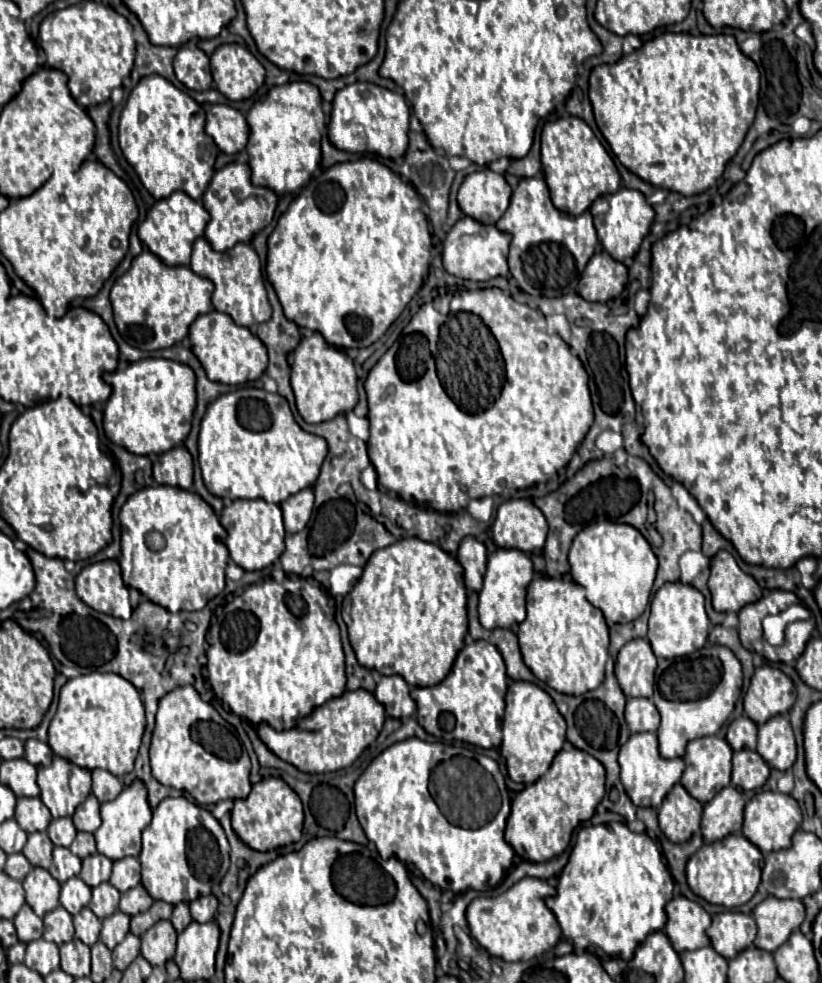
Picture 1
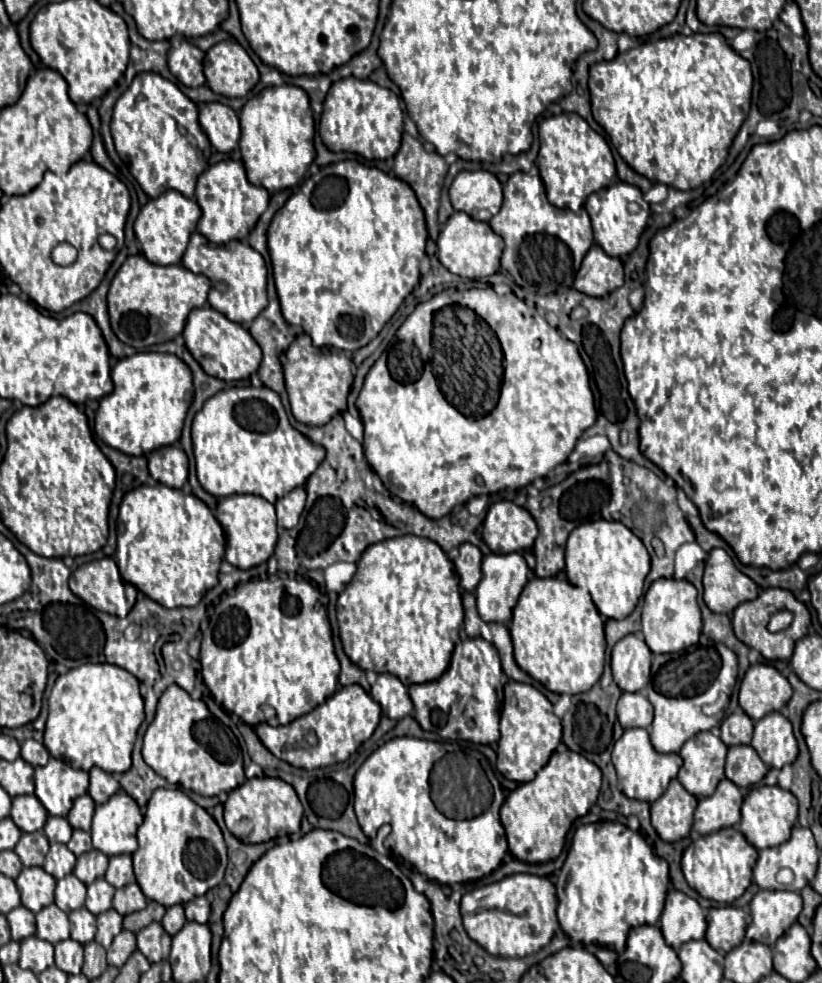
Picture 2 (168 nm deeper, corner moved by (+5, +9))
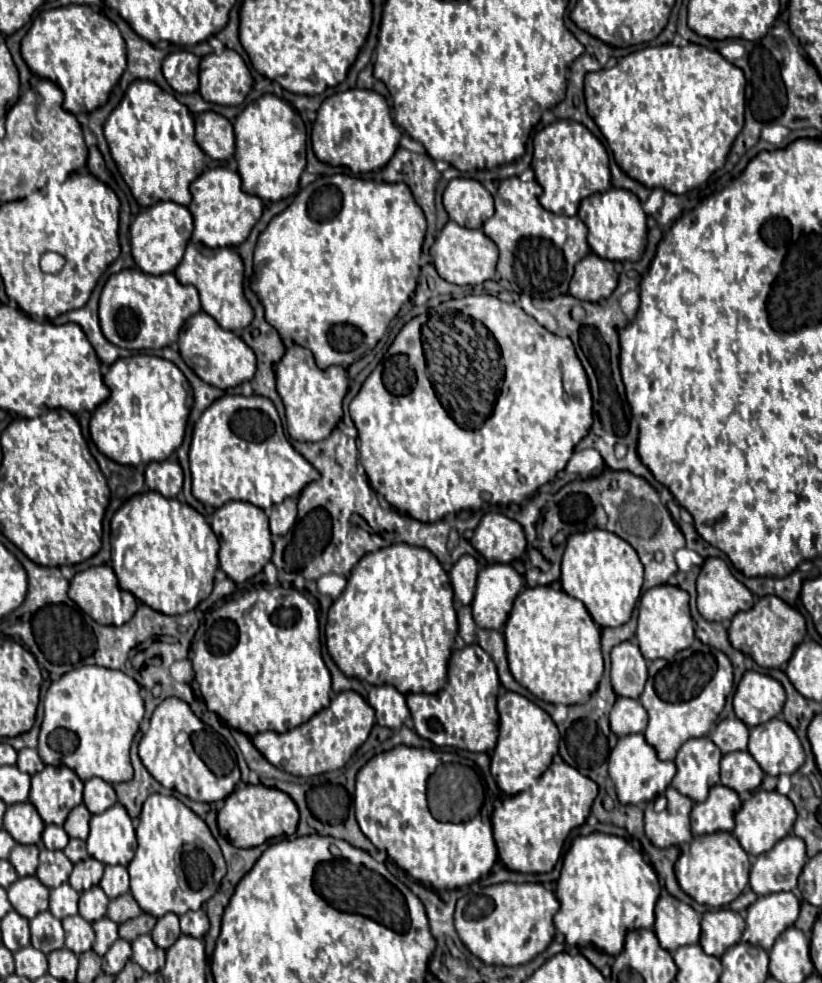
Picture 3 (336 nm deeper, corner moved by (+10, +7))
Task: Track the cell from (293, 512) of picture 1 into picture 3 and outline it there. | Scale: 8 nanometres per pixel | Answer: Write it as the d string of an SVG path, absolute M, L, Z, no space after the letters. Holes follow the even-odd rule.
M290 497L270 511L270 531L274 535L286 535L296 521L296 499Z

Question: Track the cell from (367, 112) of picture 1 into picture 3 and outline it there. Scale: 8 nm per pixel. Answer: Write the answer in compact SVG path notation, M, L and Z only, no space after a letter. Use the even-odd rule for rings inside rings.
M356 87L324 99L312 127L312 149L324 163L344 165L354 173L368 173L384 167L392 159L400 135L402 131L394 123L386 99L372 89Z

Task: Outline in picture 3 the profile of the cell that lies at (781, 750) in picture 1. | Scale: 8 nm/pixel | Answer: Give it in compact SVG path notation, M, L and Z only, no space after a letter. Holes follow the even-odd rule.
M770 719L750 731L750 755L758 761L766 775L794 773L804 763L804 749L800 739L784 723L784 719Z

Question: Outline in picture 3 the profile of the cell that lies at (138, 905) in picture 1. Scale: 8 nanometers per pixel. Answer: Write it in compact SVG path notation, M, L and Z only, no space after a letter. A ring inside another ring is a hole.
M124 893L124 895L120 895L120 897L116 897L116 899L110 901L106 915L108 915L114 923L124 923L124 921L128 921L128 919L134 919L134 917L140 915L140 913L142 913L142 909L140 909L140 905L136 903L136 899L134 899L130 893Z

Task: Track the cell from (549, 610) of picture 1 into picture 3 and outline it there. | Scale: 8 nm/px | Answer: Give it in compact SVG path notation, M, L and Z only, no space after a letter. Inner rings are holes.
M550 585L526 587L516 597L508 623L504 627L504 639L514 679L546 703L586 703L590 699L590 693L598 687L600 677L604 673L604 661L600 651L600 627L596 629L588 609L580 599L574 599L564 591L556 591Z

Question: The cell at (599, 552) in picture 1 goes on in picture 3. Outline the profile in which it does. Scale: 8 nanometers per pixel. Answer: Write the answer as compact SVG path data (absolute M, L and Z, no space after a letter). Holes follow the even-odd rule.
M592 529L586 533L574 533L566 541L560 577L562 589L580 599L600 627L620 627L630 619L640 597L642 573L642 563L634 547L612 531Z

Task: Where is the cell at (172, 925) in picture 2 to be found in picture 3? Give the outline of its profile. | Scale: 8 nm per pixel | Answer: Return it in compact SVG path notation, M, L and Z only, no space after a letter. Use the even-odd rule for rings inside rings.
M166 913L164 917L158 919L156 927L152 929L152 939L162 949L168 949L180 935L182 935L182 931L180 931L180 925L178 925L176 913Z

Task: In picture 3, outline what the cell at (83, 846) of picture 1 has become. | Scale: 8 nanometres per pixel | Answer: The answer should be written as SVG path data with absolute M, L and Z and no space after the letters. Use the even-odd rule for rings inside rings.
M70 839L70 843L66 845L64 849L64 855L72 861L72 863L78 863L82 859L88 857L88 851L86 851L86 843L82 839Z

